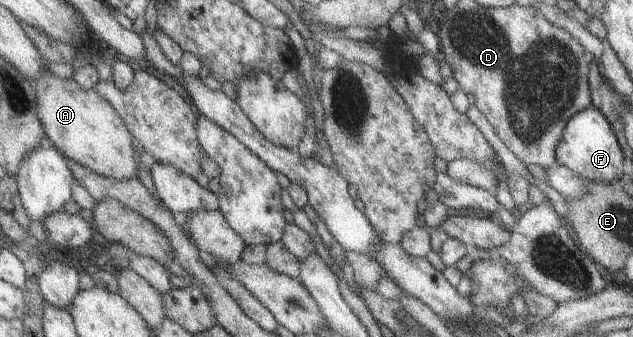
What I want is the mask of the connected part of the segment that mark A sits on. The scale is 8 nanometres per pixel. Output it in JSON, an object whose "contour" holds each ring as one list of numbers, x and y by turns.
{"contour":[[50,71,43,72,33,84,36,86,39,120,41,120,45,135,55,144,54,148,59,153,105,177,115,180,139,179,138,168,141,162,138,162,135,156,133,146,135,140,129,128,125,126,123,118,101,94,98,94,97,90,82,88,74,79,62,80]]}

